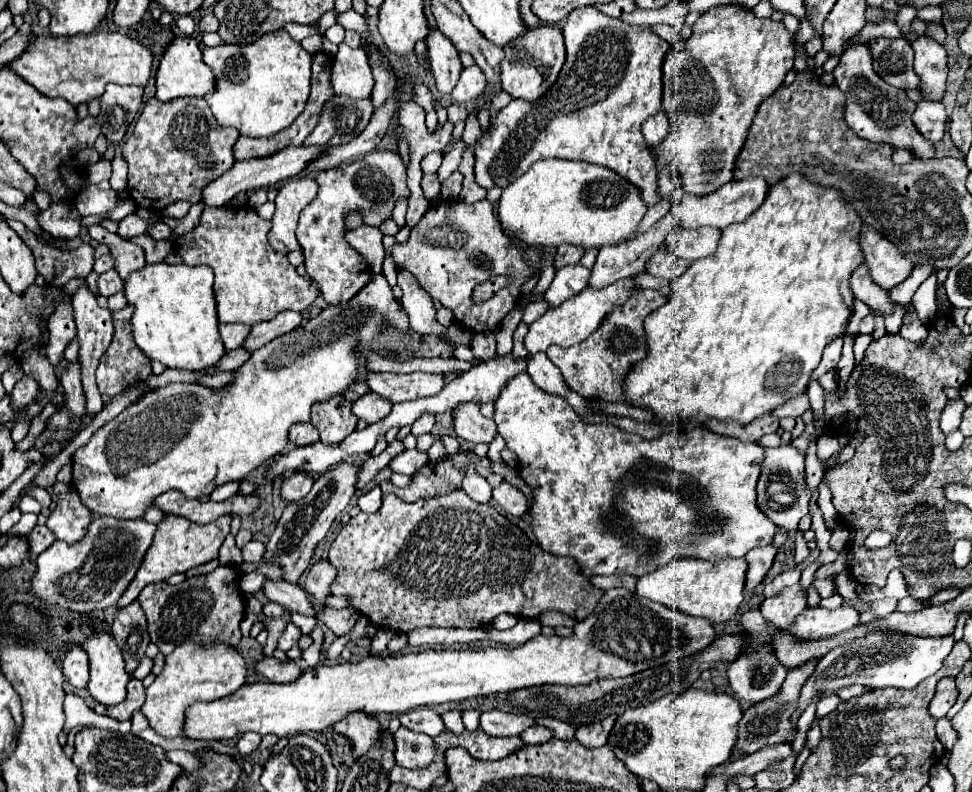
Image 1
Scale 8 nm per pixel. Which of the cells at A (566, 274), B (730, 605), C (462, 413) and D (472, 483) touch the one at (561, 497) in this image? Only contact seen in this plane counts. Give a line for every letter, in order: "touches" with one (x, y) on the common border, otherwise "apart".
A: apart
B: touches (691, 557)
C: touches (496, 425)
D: apart

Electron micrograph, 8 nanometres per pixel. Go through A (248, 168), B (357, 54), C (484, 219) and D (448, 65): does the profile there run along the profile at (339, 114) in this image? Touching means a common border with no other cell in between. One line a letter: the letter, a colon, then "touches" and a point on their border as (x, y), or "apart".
A: touches (314, 145)
B: touches (352, 97)
C: apart
D: apart

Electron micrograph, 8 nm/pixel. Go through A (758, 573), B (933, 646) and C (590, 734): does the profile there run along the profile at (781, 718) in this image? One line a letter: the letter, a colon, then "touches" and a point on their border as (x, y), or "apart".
A: apart
B: touches (798, 696)
C: apart

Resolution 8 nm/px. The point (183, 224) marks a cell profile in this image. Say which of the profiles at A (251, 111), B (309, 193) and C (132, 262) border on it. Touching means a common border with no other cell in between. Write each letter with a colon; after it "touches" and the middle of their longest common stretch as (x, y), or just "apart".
A: apart
B: apart
C: apart

